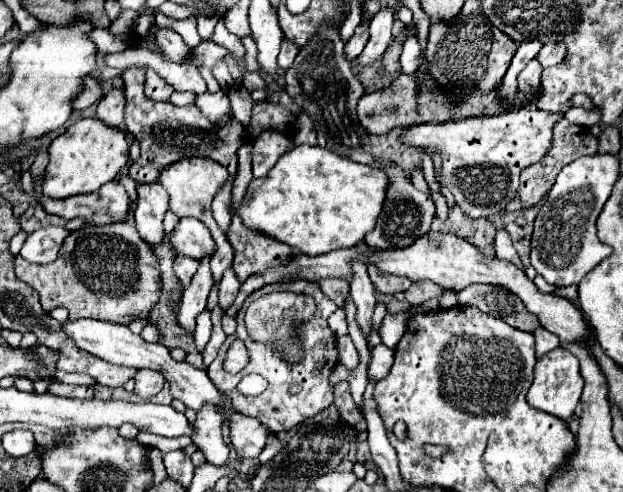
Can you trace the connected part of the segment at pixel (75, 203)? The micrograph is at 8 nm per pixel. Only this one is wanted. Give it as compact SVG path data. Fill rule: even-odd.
M110 181L100 187L94 195L76 195L70 199L46 199L42 195L40 183L36 183L36 191L40 193L42 205L50 215L58 215L66 221L82 217L86 225L108 225L126 221L132 201L126 189L118 181Z

